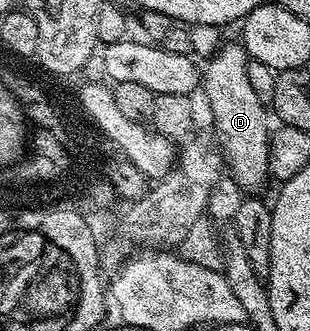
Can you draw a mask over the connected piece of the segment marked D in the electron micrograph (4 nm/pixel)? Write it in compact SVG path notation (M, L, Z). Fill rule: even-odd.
M221 43L214 56L202 68L202 93L208 99L212 120L216 123L218 147L223 155L227 175L245 190L260 188L268 174L268 137L270 135L269 109L254 94L246 75L248 52L243 43ZM220 139L220 140L219 140Z

